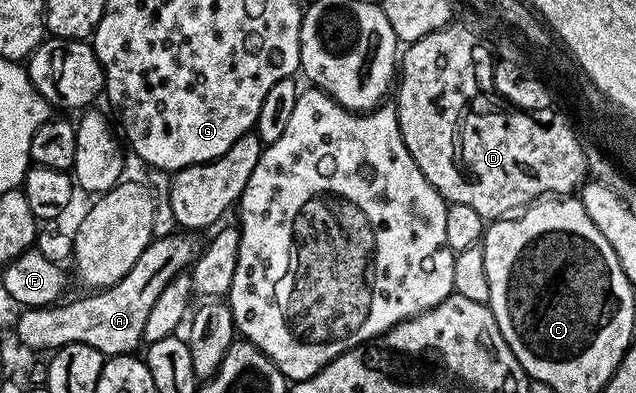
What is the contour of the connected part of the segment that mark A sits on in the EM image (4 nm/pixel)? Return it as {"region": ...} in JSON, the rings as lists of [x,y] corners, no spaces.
{"region":[[[173,234],[166,238],[154,237],[149,249],[135,260],[131,272],[114,286],[86,293],[89,294],[86,298],[77,298],[74,302],[22,309],[17,318],[18,340],[29,350],[56,352],[67,344],[87,344],[106,356],[133,354],[136,346],[142,345],[143,324],[147,324],[155,300],[159,300],[163,288],[167,288],[171,280],[192,267],[199,253],[199,246],[189,239],[192,237],[181,237],[185,238],[176,238]]]}

